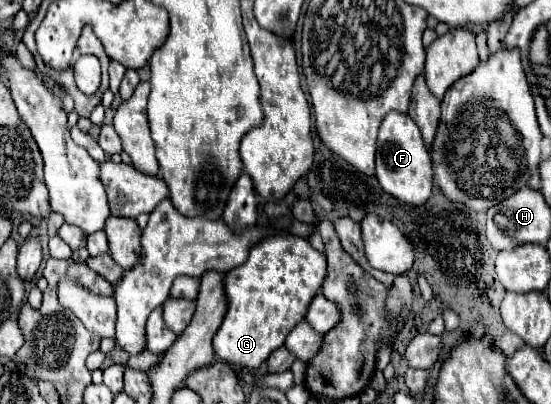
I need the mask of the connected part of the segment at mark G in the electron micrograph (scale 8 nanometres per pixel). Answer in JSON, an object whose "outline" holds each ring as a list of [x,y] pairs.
{"outline":[[[288,231],[270,233],[260,239],[250,249],[248,261],[232,269],[224,279],[226,315],[214,335],[214,351],[218,359],[238,367],[258,369],[274,349],[284,345],[286,335],[296,323],[304,319],[324,275],[326,257],[316,251],[308,239]]]}

